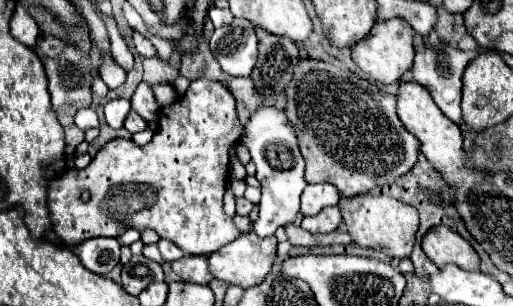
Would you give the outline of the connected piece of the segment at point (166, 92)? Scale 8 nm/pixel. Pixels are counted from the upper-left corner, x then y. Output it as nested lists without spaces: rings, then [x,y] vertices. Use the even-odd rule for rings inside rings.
[[[167,83],[167,85],[157,85],[155,89],[155,97],[157,97],[157,103],[163,107],[163,105],[169,105],[169,103],[173,103],[175,99],[177,99],[177,93],[175,93],[175,89]]]

